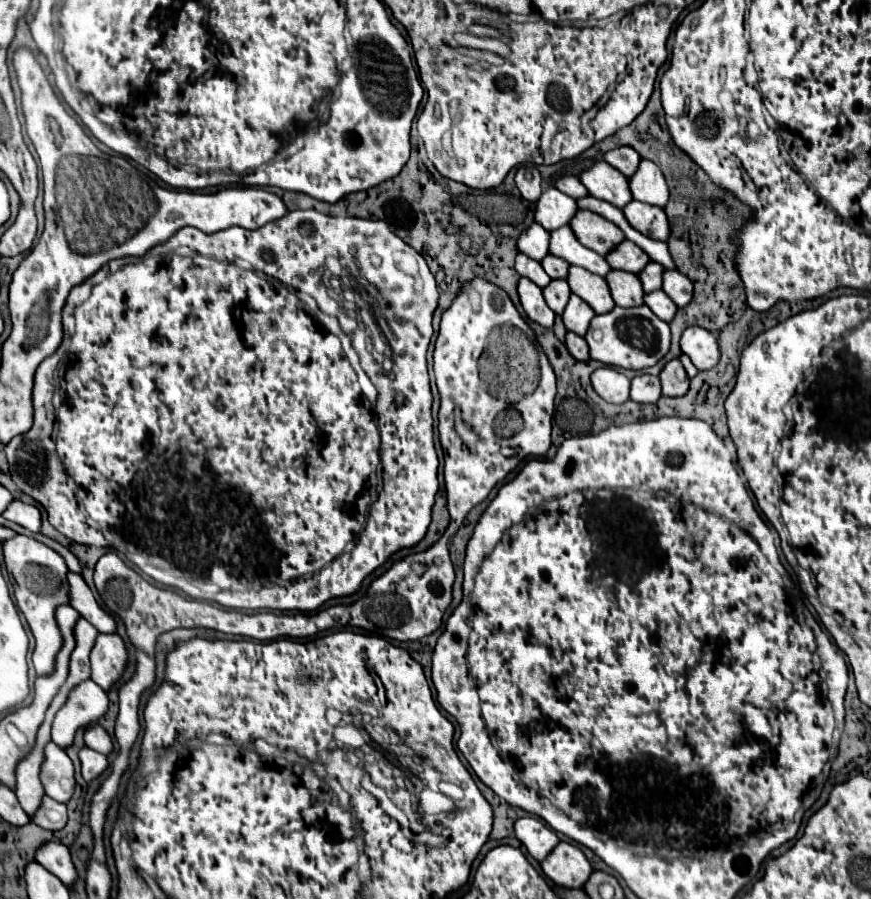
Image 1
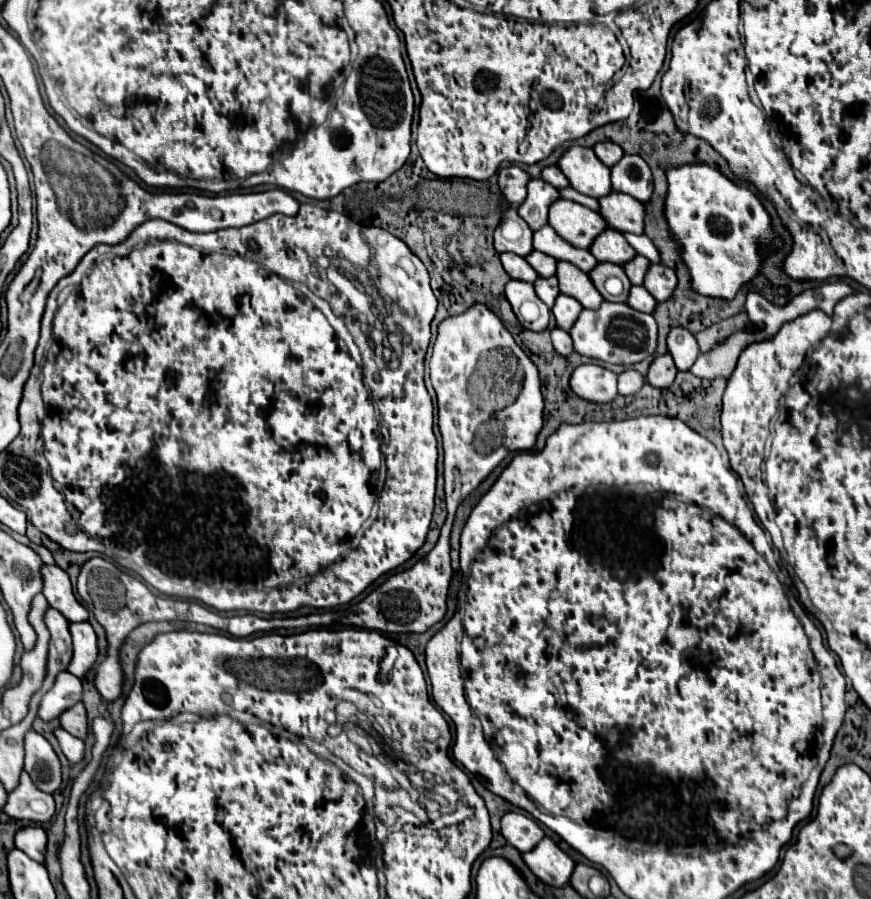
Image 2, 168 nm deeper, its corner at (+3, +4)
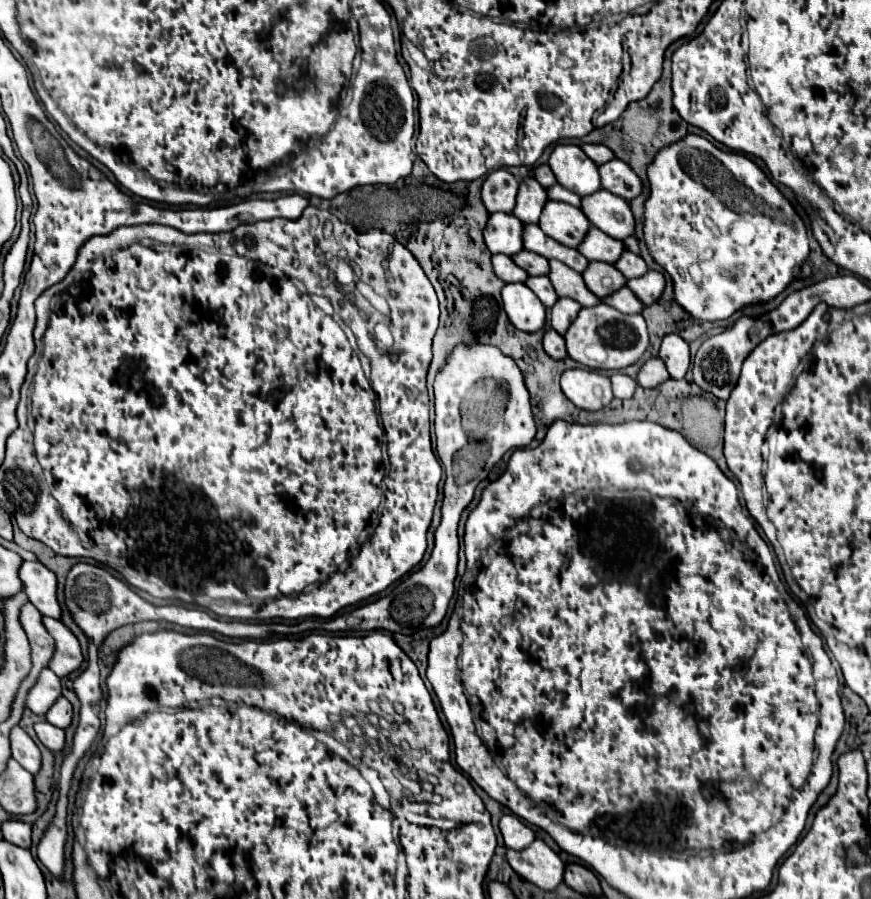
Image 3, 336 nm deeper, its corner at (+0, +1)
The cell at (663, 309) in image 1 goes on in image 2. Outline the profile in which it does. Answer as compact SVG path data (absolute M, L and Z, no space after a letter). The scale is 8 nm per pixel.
M632 287L632 289L630 289L628 303L630 303L634 309L642 311L642 313L654 313L654 307L656 307L658 301L648 293L646 287Z

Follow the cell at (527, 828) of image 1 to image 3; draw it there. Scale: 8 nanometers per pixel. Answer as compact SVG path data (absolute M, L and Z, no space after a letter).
M503 816L499 820L499 830L505 846L511 850L523 850L535 838L535 834L517 816Z

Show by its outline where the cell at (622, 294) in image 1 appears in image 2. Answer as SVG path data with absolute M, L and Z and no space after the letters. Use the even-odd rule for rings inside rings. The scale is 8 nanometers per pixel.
M598 263L596 267L594 267L594 273L588 273L590 275L590 279L594 281L594 285L596 285L596 289L602 293L602 297L606 299L606 301L616 301L616 303L626 303L628 301L628 295L630 295L630 281L628 281L628 277L626 277L626 273L624 273L624 269L622 267L618 267L618 265L614 265L614 263ZM608 277L618 277L618 279L622 279L622 283L624 283L624 293L622 295L618 295L618 297L614 297L614 295L610 295L606 289L604 289L604 281L608 279Z

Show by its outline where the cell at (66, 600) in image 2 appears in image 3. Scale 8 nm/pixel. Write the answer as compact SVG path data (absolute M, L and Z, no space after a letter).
M23 562L19 568L19 580L23 582L23 592L27 594L27 600L43 614L51 618L61 618L61 606L57 602L57 578L49 568L45 568L41 562Z

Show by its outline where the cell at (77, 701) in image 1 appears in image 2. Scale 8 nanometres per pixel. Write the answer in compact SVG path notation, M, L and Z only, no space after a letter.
M62 671L56 677L54 687L44 695L42 705L40 705L40 719L42 721L52 721L58 719L66 709L74 707L76 703L82 703L82 695L84 695L84 687L82 687L82 679L74 677L68 671Z

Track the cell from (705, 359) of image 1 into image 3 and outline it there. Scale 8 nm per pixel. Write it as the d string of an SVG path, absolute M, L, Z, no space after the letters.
M667 334L661 342L659 358L665 362L669 376L673 380L681 380L687 374L687 368L691 362L689 344L677 334Z

